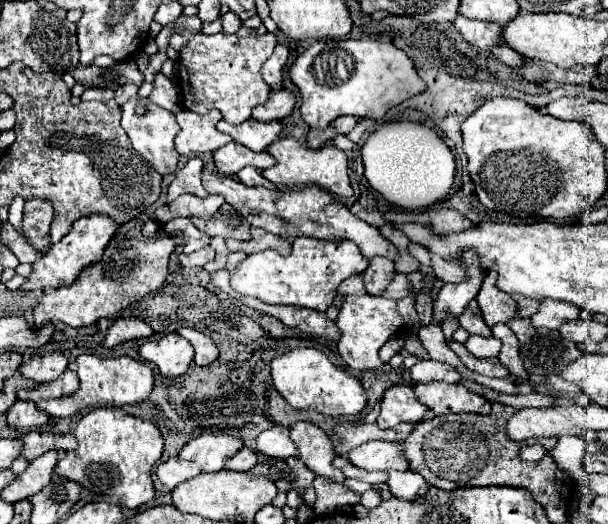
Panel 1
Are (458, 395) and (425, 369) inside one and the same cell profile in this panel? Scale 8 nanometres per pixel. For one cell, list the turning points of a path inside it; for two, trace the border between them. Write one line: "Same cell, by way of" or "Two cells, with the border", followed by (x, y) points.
Two cells, with the border (412, 386), (419, 383), (428, 383), (433, 381), (444, 381), (452, 384), (461, 383)

